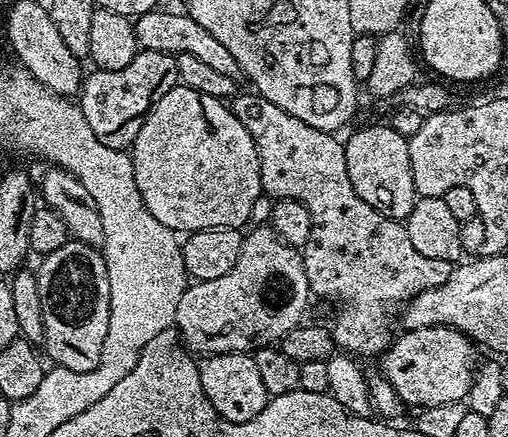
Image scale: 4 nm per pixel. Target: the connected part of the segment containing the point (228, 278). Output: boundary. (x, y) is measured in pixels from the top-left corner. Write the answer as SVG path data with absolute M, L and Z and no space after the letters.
M264 224L243 235L238 260L234 260L234 268L230 268L226 276L205 282L193 281L184 289L182 300L178 300L174 326L180 331L180 341L193 355L247 354L262 346L279 343L295 326L301 325L305 321L304 309L308 306L308 298L310 299L310 291L303 253L297 247L282 241L272 231L271 225Z

